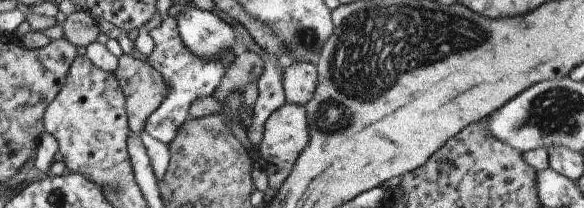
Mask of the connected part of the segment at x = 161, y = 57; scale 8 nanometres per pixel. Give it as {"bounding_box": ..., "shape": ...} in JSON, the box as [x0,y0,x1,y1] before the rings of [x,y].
{"bounding_box":[142,19,234,145],"shape":[[[171,19],[162,20],[161,25],[153,28],[149,34],[156,45],[152,53],[145,55],[142,59],[155,67],[156,71],[168,81],[170,93],[164,98],[160,107],[147,119],[145,130],[156,141],[160,141],[164,145],[170,145],[178,135],[180,128],[190,119],[188,114],[190,105],[200,97],[213,95],[234,55],[228,51],[226,57],[220,57],[220,59],[214,59],[214,61],[212,59],[200,59],[200,57],[192,55],[192,51],[188,51],[187,45],[180,37],[178,27]]]}

